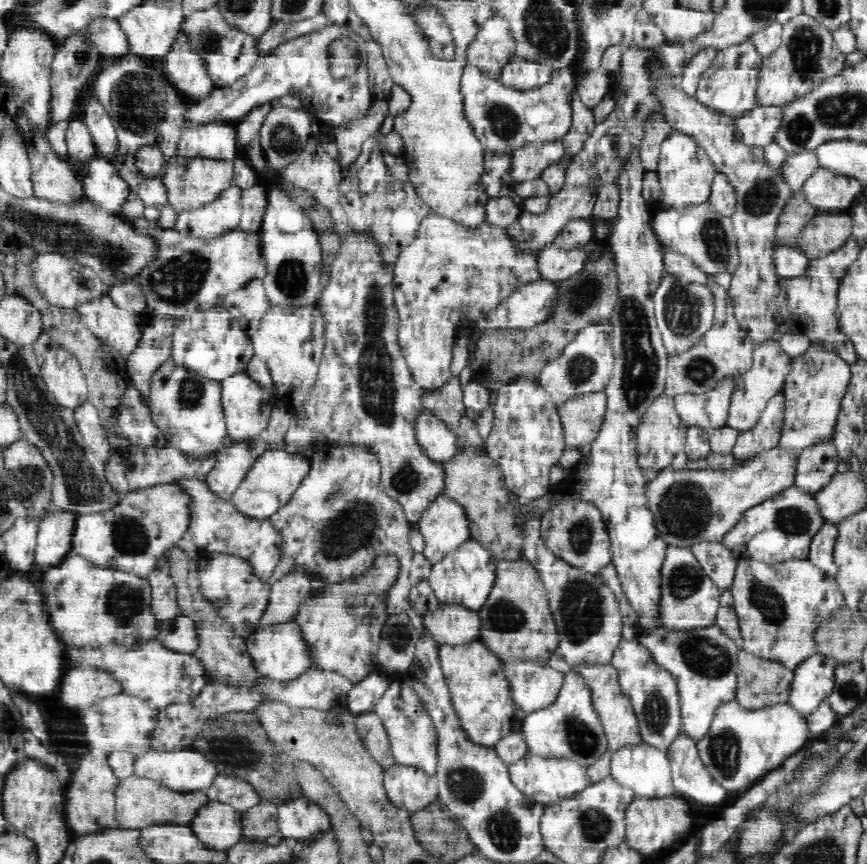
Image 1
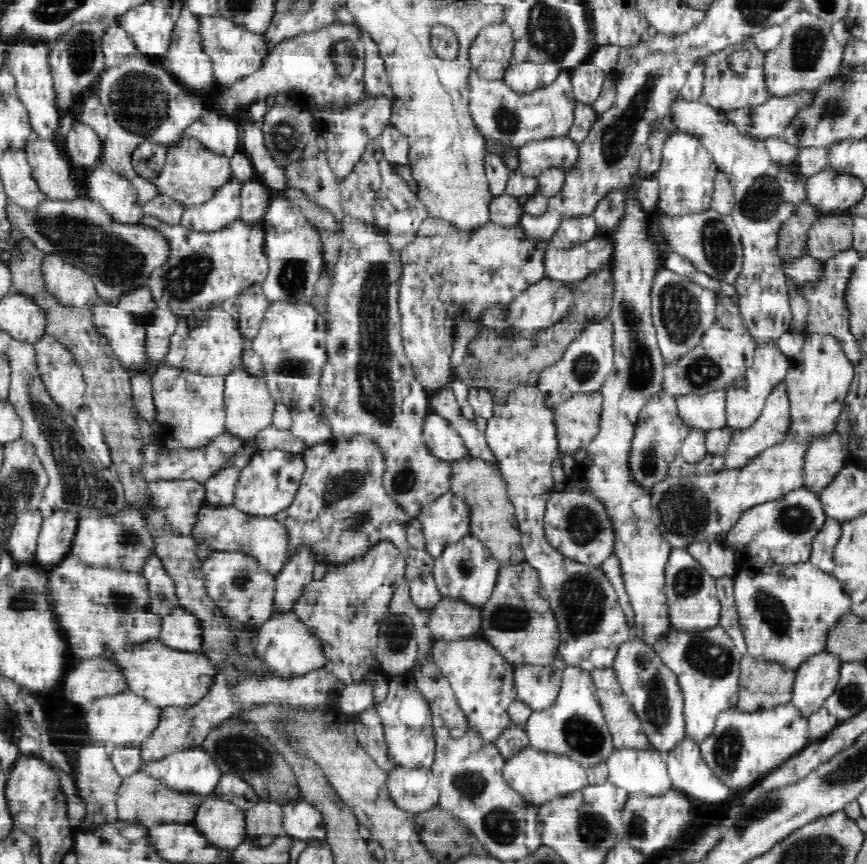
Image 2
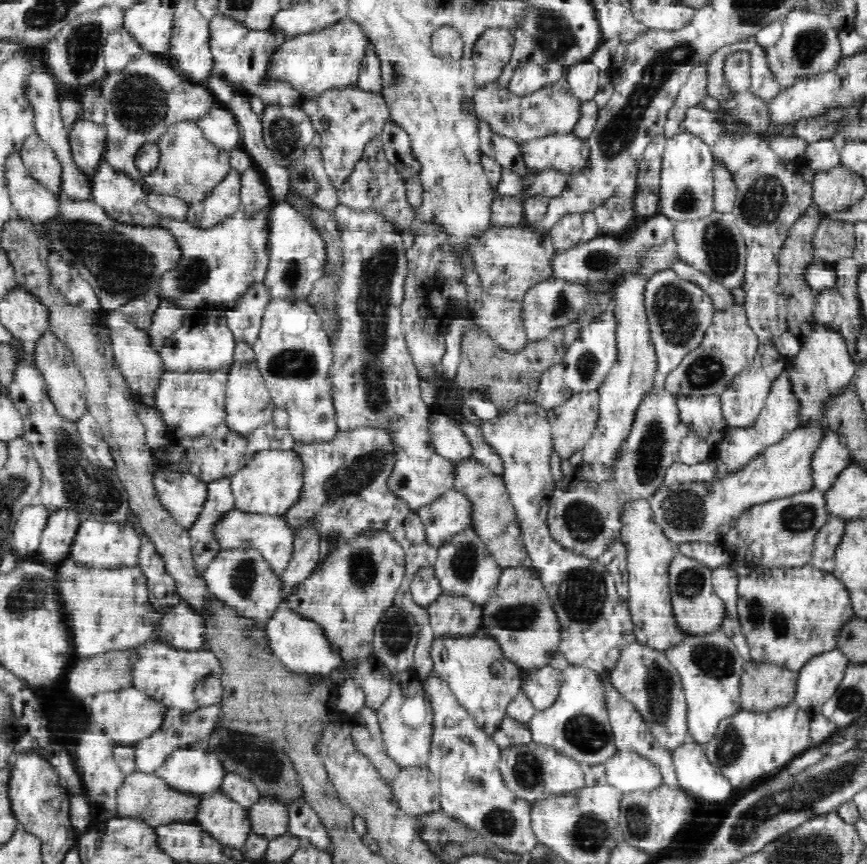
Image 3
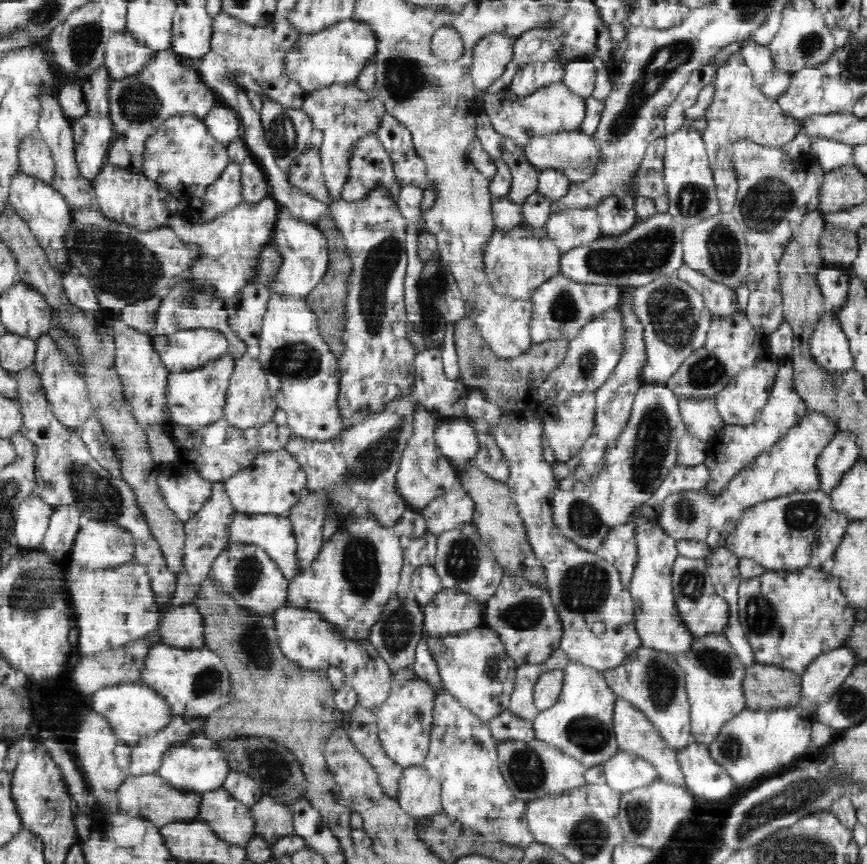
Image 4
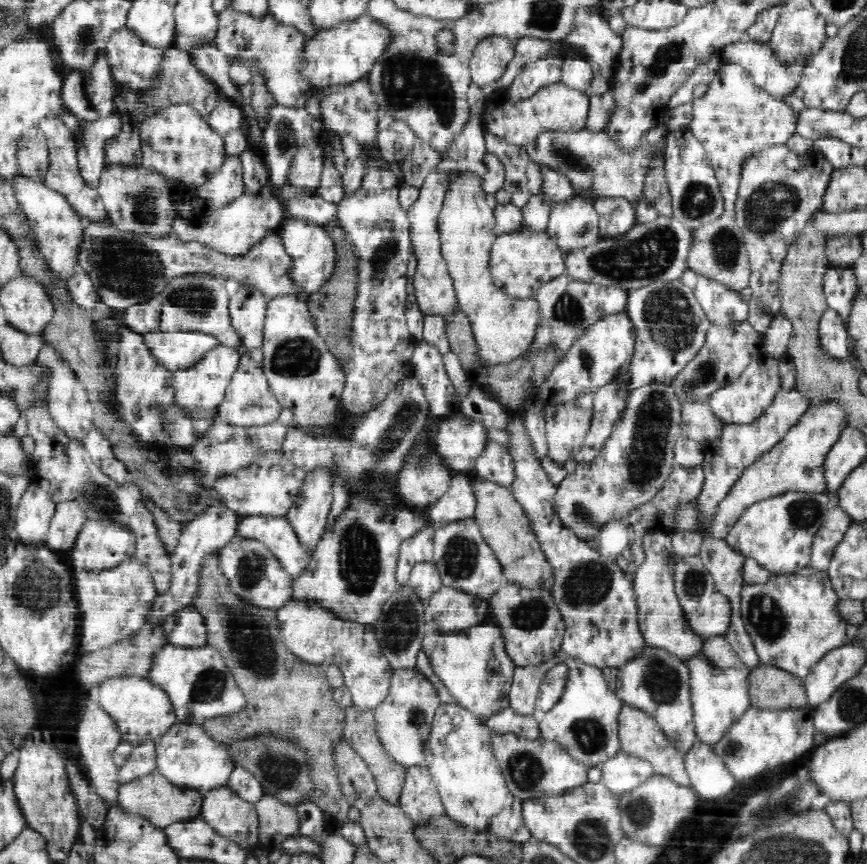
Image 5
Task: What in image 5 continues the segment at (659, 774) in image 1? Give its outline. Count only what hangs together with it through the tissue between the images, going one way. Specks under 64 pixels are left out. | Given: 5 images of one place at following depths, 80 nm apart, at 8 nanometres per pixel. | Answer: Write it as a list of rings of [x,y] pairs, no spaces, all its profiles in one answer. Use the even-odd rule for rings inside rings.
[[[622,750],[599,767],[602,771],[602,782],[619,796],[645,784],[655,775],[648,761]]]

